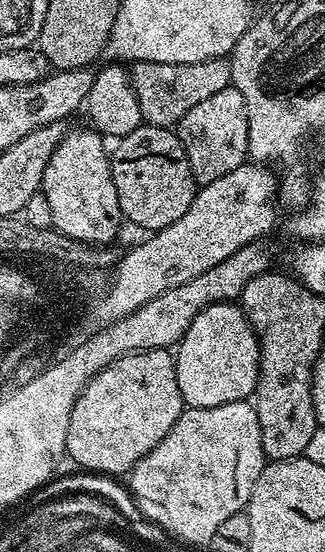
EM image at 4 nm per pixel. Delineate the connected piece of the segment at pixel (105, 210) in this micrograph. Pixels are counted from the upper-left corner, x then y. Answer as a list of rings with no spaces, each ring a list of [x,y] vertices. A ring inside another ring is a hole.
[[[66,131],[47,162],[41,191],[51,206],[53,227],[72,240],[94,246],[111,243],[123,225],[123,217],[115,194],[111,156],[107,148],[105,152],[106,141],[96,131],[88,131]]]

